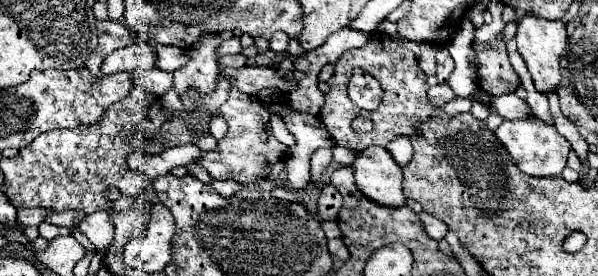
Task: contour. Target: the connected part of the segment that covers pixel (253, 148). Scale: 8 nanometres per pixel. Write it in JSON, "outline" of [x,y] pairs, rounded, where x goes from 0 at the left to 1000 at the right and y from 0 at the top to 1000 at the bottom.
{"outline":[[[395,315],[385,322],[381,366],[368,388],[368,417],[375,417],[381,446],[381,489],[365,511],[365,540],[351,554],[338,554],[334,598],[358,641],[358,649],[391,649],[398,663],[428,663],[435,634],[452,627],[455,598],[475,569],[475,525],[455,496],[448,467],[452,409],[431,351],[408,344]]]}

